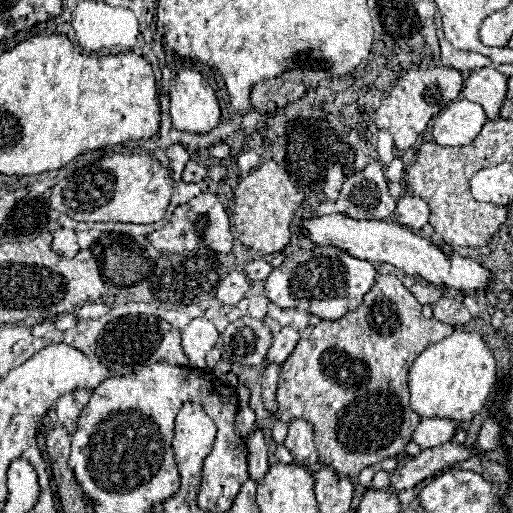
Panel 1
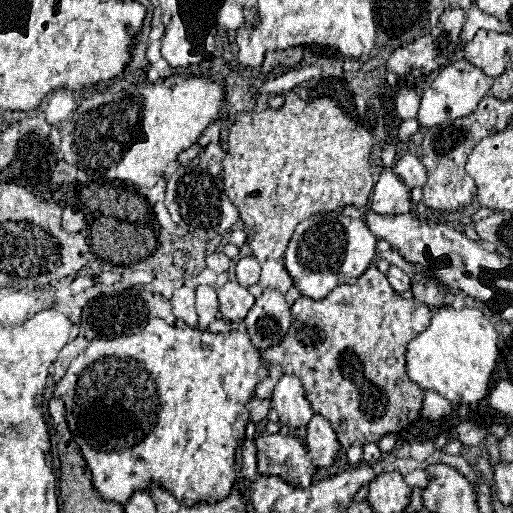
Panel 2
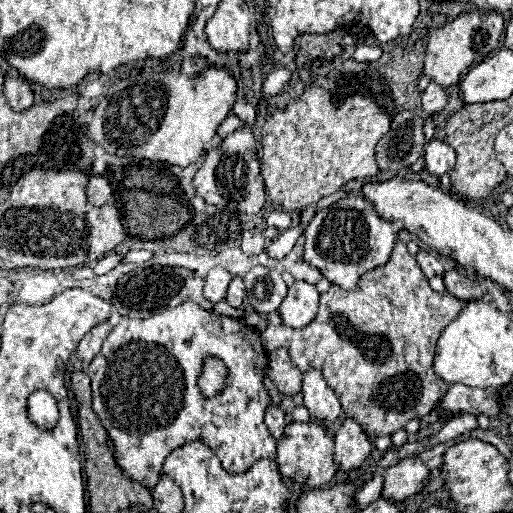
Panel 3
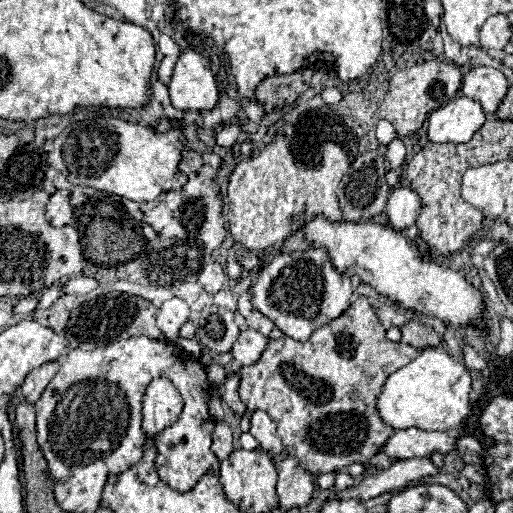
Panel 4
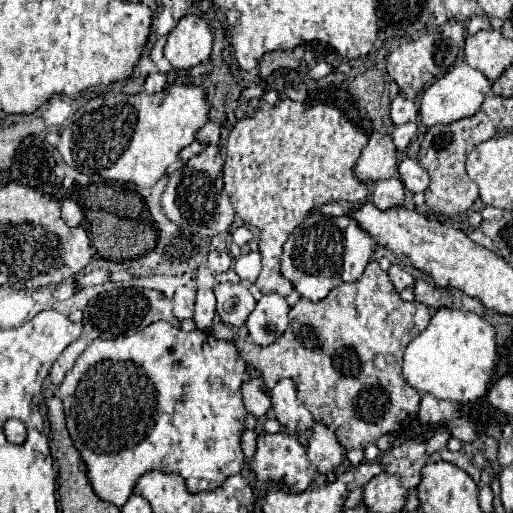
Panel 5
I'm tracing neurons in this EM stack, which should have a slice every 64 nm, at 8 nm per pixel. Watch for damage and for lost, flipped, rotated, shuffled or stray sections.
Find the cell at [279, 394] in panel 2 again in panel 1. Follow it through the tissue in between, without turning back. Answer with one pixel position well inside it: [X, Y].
[300, 439]

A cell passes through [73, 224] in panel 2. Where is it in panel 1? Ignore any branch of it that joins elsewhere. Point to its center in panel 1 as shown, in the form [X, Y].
[65, 244]

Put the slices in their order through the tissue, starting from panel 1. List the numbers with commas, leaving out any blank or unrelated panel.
1, 4, 3, 5, 2

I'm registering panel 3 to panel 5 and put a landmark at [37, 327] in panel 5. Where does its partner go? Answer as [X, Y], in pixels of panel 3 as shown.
[64, 303]

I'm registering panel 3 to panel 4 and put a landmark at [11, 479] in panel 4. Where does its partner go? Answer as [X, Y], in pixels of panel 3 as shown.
[67, 448]

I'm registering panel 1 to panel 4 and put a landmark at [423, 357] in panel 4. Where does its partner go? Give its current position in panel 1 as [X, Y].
[454, 334]

